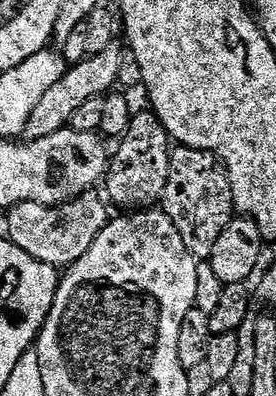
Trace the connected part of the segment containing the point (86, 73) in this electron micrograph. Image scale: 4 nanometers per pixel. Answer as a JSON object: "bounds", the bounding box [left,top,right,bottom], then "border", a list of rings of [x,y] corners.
{"bounds":[24,43,123,141],"border":[[[115,43],[108,47],[108,51],[91,53],[78,65],[69,66],[66,74],[60,79],[60,83],[56,83],[56,87],[52,87],[44,95],[44,99],[40,99],[36,111],[32,111],[24,132],[25,140],[35,141],[44,139],[48,135],[56,135],[61,129],[69,126],[72,115],[76,115],[76,110],[83,103],[88,103],[88,99],[96,99],[109,94],[118,85],[122,51],[123,46]]]}

